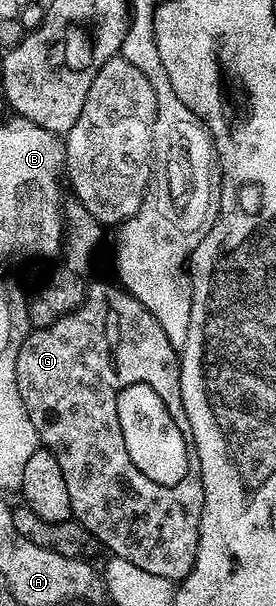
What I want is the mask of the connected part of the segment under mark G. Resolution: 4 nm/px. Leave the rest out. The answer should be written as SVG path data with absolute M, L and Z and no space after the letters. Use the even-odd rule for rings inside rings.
M96 282L87 287L84 303L80 305L74 312L70 312L66 316L62 316L62 320L58 320L54 324L50 324L41 330L33 329L28 335L28 339L22 344L22 348L18 352L18 360L16 361L16 379L18 380L18 396L22 396L22 404L26 408L26 416L30 416L30 424L34 424L34 432L38 439L39 445L45 450L49 450L54 458L58 460L58 465L62 470L62 477L66 480L66 489L70 496L70 508L72 509L71 517L80 525L88 529L89 535L93 539L96 538L109 551L109 555L121 558L122 560L130 560L130 564L138 564L138 568L142 568L142 572L150 572L154 576L162 576L169 580L183 580L185 576L194 568L194 560L196 559L196 549L198 548L198 540L200 539L200 521L202 520L202 508L204 507L204 493L202 492L202 472L200 465L188 466L184 468L184 474L180 478L180 482L174 484L166 484L166 482L158 482L152 478L152 482L148 480L148 474L136 464L136 460L132 458L130 450L128 450L128 442L124 436L122 428L122 415L118 410L120 404L120 392L126 390L130 386L138 384L138 386L146 386L148 390L152 390L156 396L160 396L162 392L170 392L174 388L180 388L180 380L160 380L160 378L180 378L180 376L158 376L154 372L150 372L150 378L143 378L140 382L140 372L138 368L132 364L132 370L126 366L126 376L120 376L120 380L116 380L110 362L108 362L108 342L106 342L106 330L104 324L108 324L110 314L120 314L120 318L134 322L140 328L140 336L144 338L144 344L164 344L166 340L166 332L162 332L162 324L158 324L158 320L154 320L154 316L144 307L141 302L128 293L127 290L119 285L111 286L108 282Z

